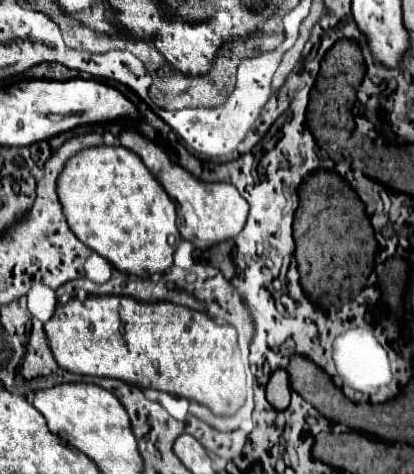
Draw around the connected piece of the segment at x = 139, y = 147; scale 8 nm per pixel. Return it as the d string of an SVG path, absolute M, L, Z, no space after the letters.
M124 131L120 135L120 143L122 143L122 147L134 151L142 159L142 163L150 169L150 173L164 187L168 197L176 203L176 213L178 213L176 223L178 223L178 231L180 231L182 239L190 241L196 249L206 251L206 249L210 249L210 247L214 247L226 239L236 237L242 231L246 217L248 217L248 203L238 193L238 189L234 185L230 185L230 183L206 183L206 181L196 179L186 169L174 165L158 145L144 139L136 131Z

